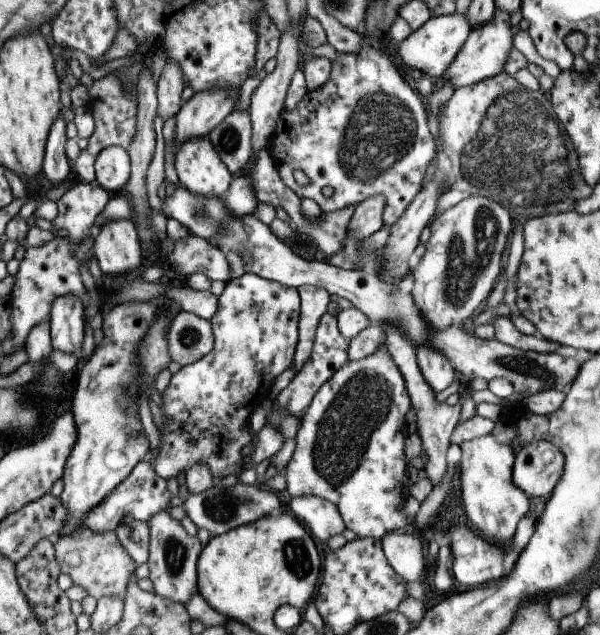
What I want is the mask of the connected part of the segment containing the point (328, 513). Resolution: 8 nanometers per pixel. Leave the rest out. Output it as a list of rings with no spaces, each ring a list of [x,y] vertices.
[[[312,495],[292,497],[289,509],[293,517],[317,541],[327,541],[346,528],[338,509],[326,499]]]

